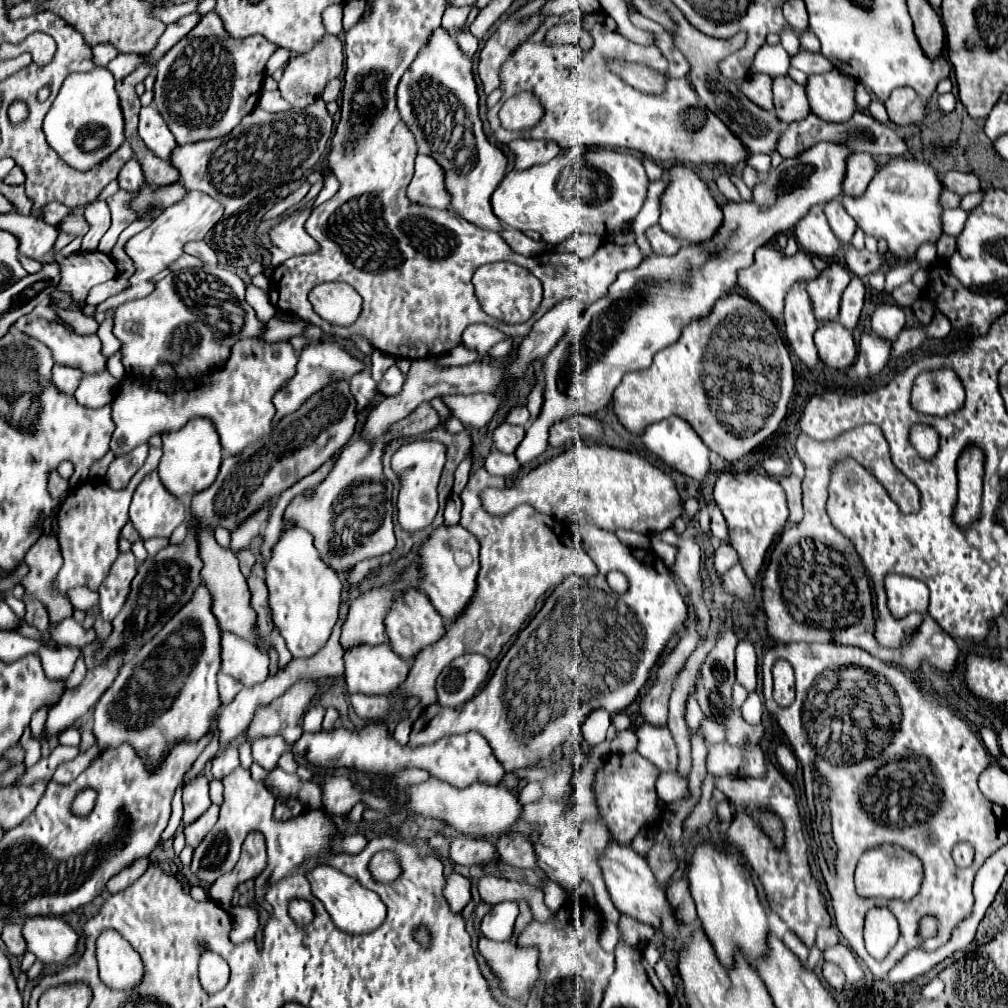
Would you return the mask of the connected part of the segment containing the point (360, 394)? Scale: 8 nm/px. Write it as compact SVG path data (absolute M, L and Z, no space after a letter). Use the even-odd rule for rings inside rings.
M364 370L364 372L352 376L352 380L350 380L350 390L352 390L352 394L356 396L358 410L364 410L366 404L374 398L374 392L376 392L374 388L376 388L376 382L372 380L370 370Z

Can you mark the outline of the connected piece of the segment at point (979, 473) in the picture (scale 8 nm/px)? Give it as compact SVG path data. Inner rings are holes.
M966 446L956 464L958 470L958 500L954 506L954 522L968 526L980 518L982 502L982 476L984 476L984 452L978 446Z

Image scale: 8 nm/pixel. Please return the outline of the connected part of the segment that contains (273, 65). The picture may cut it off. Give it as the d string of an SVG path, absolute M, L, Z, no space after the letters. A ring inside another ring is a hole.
M276 48L274 50L274 56L268 60L268 64L266 64L266 74L274 74L278 68L282 68L286 62L288 62L288 58L290 58L290 52L288 50L284 50L284 48Z

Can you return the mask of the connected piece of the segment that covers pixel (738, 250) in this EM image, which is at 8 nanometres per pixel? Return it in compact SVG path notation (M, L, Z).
M820 142L806 150L796 158L784 160L764 182L754 186L752 202L726 202L722 206L724 224L716 232L716 236L702 244L682 246L674 256L658 256L652 254L644 258L636 270L624 270L618 274L616 282L610 286L608 296L590 304L584 316L568 326L568 334L560 338L556 348L544 360L544 404L538 418L528 426L524 440L516 450L516 458L520 464L538 458L548 448L548 430L552 424L572 418L576 414L596 414L604 406L610 404L612 392L620 384L622 376L632 370L644 370L652 364L652 358L662 348L674 344L680 336L680 330L696 318L702 318L712 310L712 304L736 288L738 272L748 268L754 262L754 250L764 246L778 232L794 228L794 224L808 212L814 204L826 204L842 194L844 182L844 162L852 150L848 146L836 146L834 142Z

